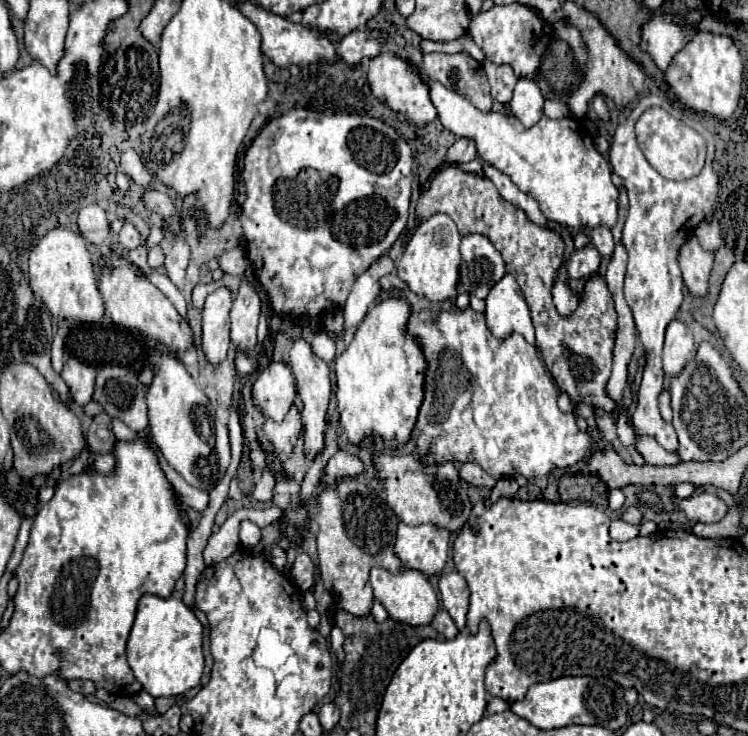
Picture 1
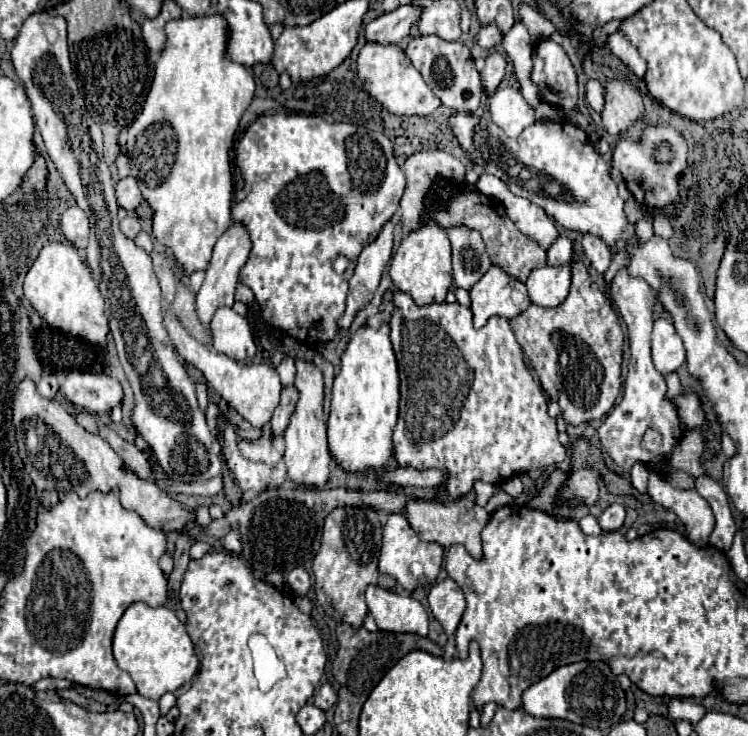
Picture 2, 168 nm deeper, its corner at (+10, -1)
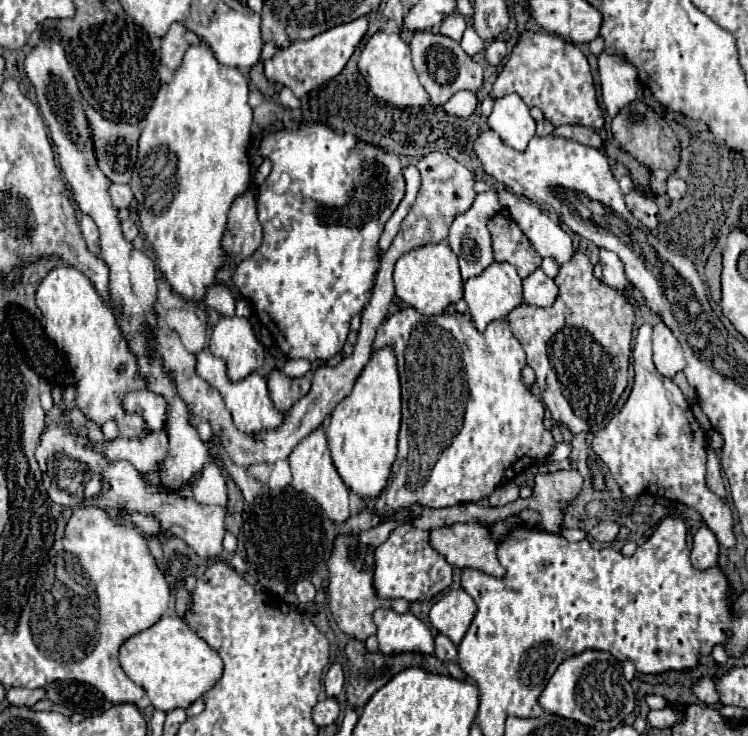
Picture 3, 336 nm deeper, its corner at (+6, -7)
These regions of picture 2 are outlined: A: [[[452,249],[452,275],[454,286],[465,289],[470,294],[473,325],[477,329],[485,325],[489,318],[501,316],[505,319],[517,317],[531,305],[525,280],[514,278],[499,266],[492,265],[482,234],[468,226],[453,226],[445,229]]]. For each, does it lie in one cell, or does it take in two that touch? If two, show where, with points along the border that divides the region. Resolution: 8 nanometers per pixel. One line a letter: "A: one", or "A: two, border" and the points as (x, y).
A: two, border (491, 264), (478, 278), (468, 291)

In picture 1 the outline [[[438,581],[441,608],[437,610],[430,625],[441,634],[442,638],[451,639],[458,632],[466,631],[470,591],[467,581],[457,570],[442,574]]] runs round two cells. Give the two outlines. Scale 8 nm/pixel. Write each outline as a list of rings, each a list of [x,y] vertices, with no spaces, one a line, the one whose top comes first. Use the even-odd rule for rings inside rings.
[[[453,570],[438,579],[438,595],[441,607],[449,613],[458,632],[466,631],[466,616],[469,607],[470,591],[467,581]]]
[[[444,608],[437,610],[430,624],[444,639],[454,638],[458,634],[457,626]]]

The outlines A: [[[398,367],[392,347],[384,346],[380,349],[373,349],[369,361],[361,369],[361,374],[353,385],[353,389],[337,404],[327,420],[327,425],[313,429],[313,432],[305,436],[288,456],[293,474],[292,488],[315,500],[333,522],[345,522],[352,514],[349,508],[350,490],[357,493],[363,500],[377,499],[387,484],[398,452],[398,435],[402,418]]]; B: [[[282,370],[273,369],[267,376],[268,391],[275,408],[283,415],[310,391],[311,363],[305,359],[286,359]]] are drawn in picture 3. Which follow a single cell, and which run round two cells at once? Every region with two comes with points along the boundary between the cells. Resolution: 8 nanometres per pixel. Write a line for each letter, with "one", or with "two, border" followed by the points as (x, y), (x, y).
A: two, border (325, 426), (325, 439), (330, 458), (338, 475), (350, 489)
B: two, border (282, 370), (291, 378), (310, 375)

